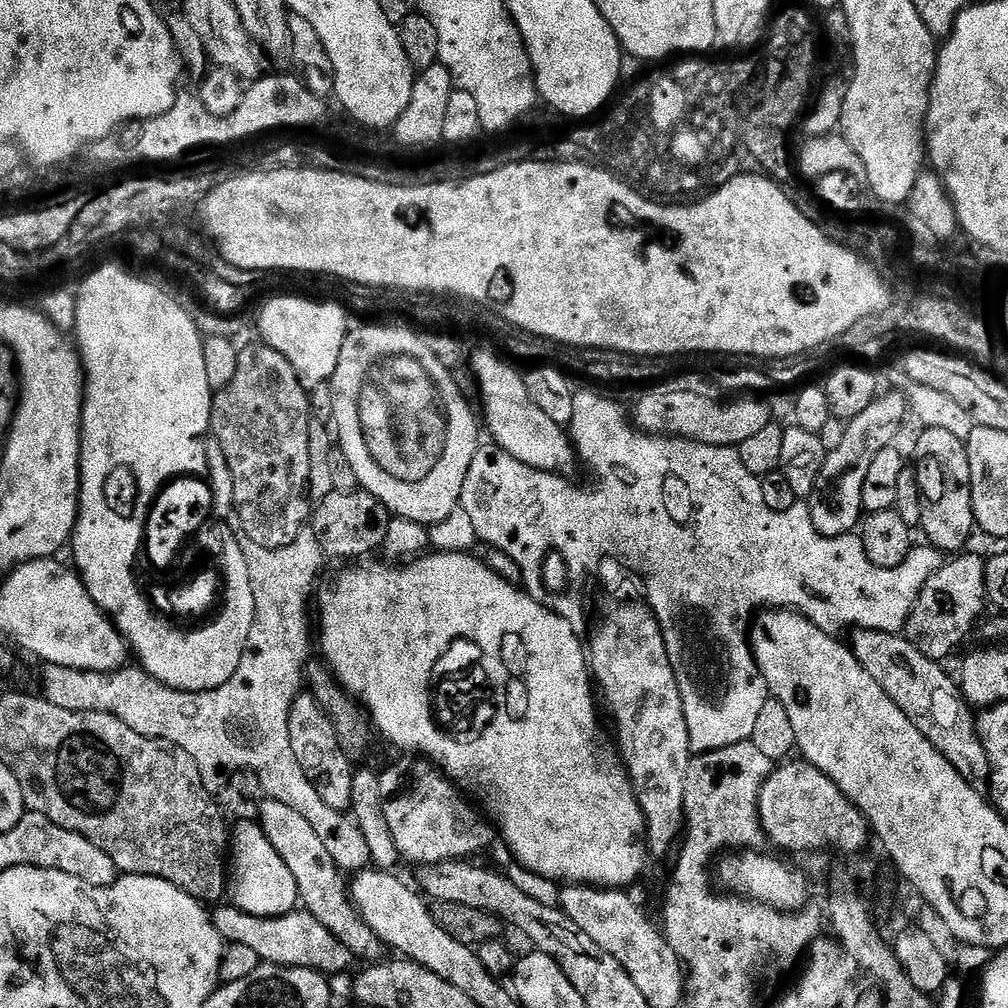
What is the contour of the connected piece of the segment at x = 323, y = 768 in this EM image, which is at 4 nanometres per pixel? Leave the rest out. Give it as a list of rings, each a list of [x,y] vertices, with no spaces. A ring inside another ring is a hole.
[[[304,692],[296,697],[290,714],[290,745],[294,746],[294,754],[302,770],[318,790],[322,802],[326,802],[330,810],[347,813],[354,794],[354,764],[342,750],[338,734],[334,734],[334,722],[330,722],[311,693]]]

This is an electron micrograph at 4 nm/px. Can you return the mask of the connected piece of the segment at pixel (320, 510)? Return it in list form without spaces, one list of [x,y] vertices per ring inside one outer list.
[[[333,490],[325,500],[315,505],[314,515],[310,520],[311,531],[315,532],[320,548],[325,557],[340,562],[356,562],[359,556],[368,556],[379,549],[388,533],[390,513],[388,507],[369,492],[355,490],[338,492]]]

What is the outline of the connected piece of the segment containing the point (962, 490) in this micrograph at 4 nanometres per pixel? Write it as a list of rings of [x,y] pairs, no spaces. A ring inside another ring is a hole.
[[[924,428],[920,444],[924,447],[924,457],[920,465],[915,465],[916,483],[920,485],[922,511],[919,527],[928,535],[927,543],[940,549],[944,554],[960,554],[965,551],[972,528],[977,527],[976,515],[972,509],[972,475],[970,458],[965,441],[954,438],[947,430]]]

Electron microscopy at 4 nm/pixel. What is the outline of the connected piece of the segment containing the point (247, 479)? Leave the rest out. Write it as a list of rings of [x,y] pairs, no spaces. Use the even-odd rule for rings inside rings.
[[[255,343],[240,348],[238,370],[230,386],[213,395],[210,432],[222,446],[234,478],[232,502],[240,519],[238,527],[258,546],[281,548],[290,546],[310,520],[306,493],[312,401],[309,389],[298,382],[294,366],[268,344]]]

